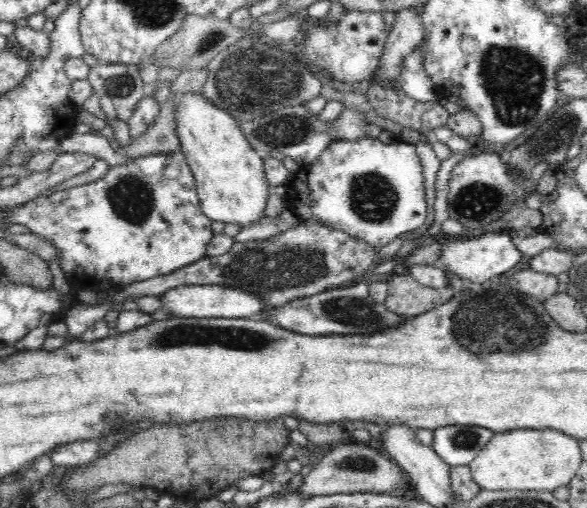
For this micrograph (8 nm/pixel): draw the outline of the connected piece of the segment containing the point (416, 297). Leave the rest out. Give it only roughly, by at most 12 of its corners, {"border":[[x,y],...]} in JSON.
{"border":[[409,275],[386,278],[387,310],[415,317],[441,306],[443,291]]}

